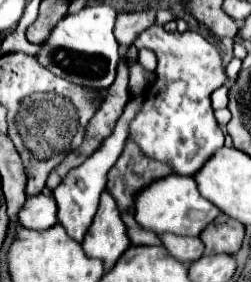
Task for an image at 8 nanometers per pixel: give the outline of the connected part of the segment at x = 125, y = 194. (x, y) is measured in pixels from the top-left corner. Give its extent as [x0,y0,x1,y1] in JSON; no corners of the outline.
[106,141,172,245]

